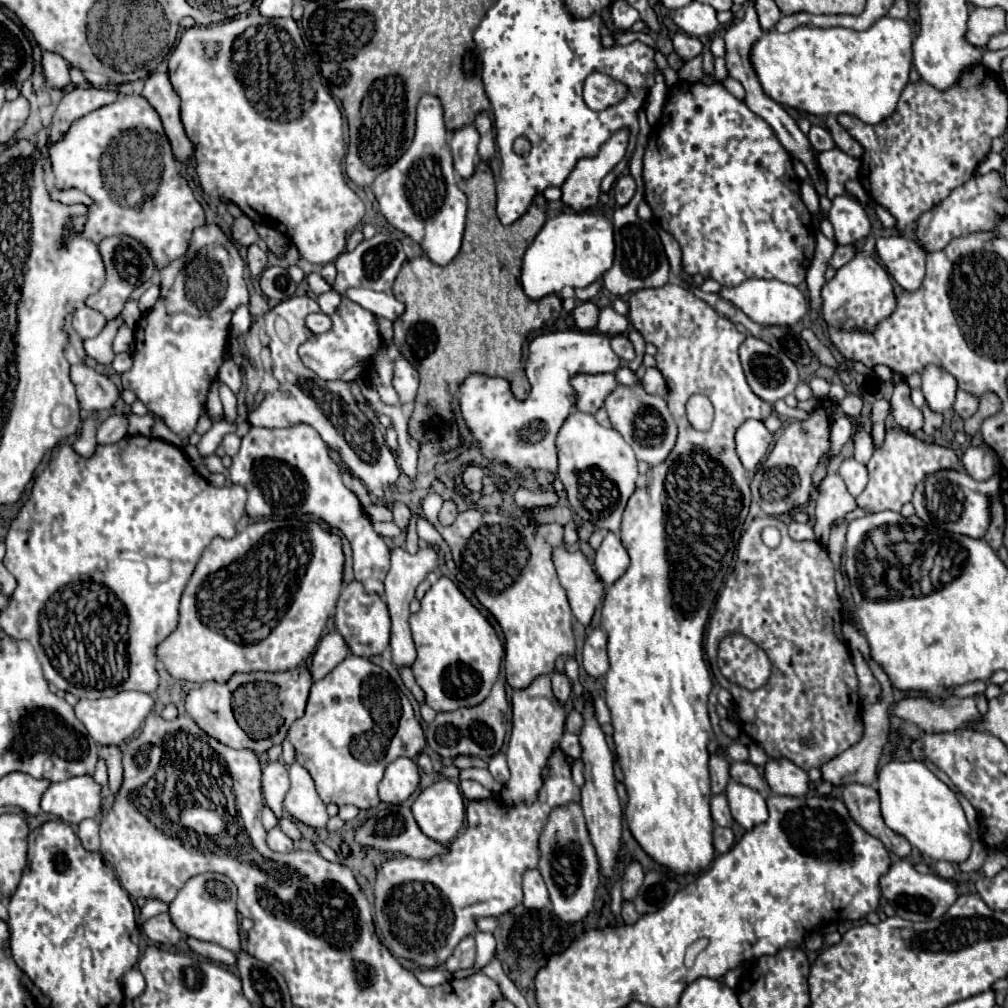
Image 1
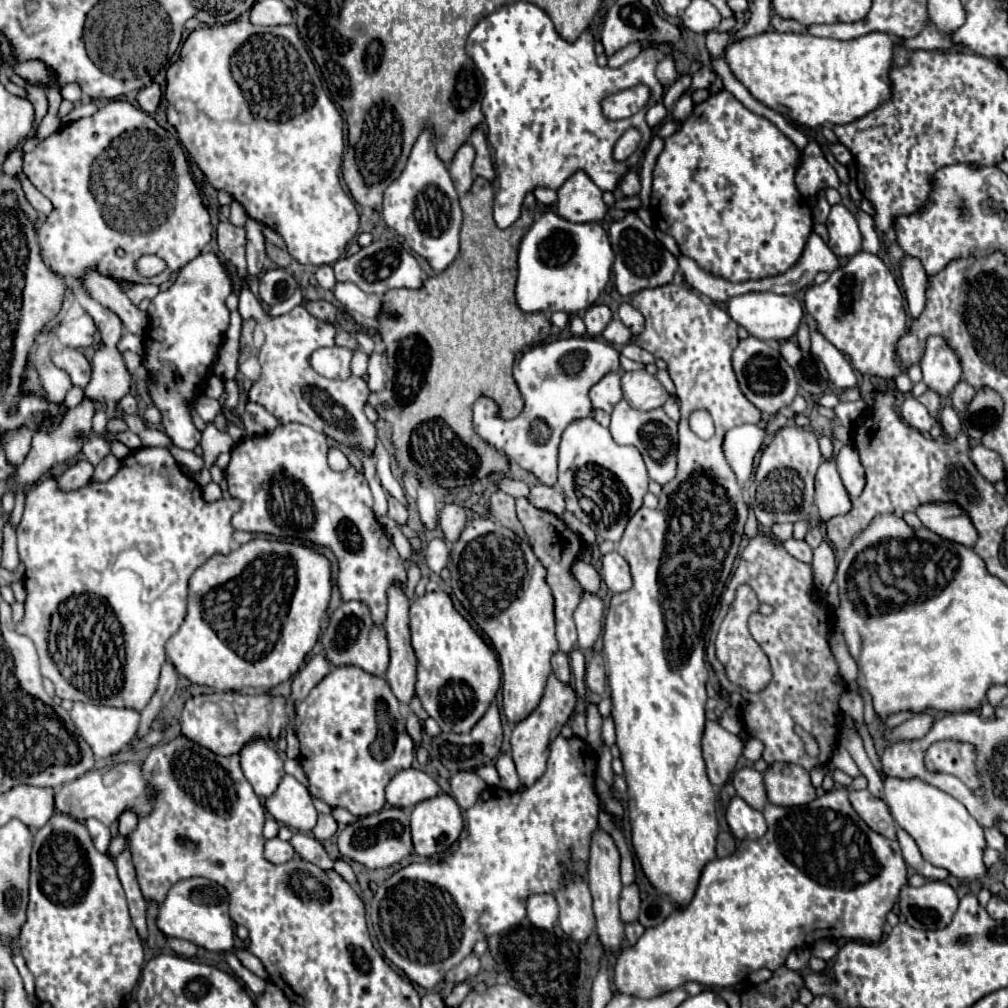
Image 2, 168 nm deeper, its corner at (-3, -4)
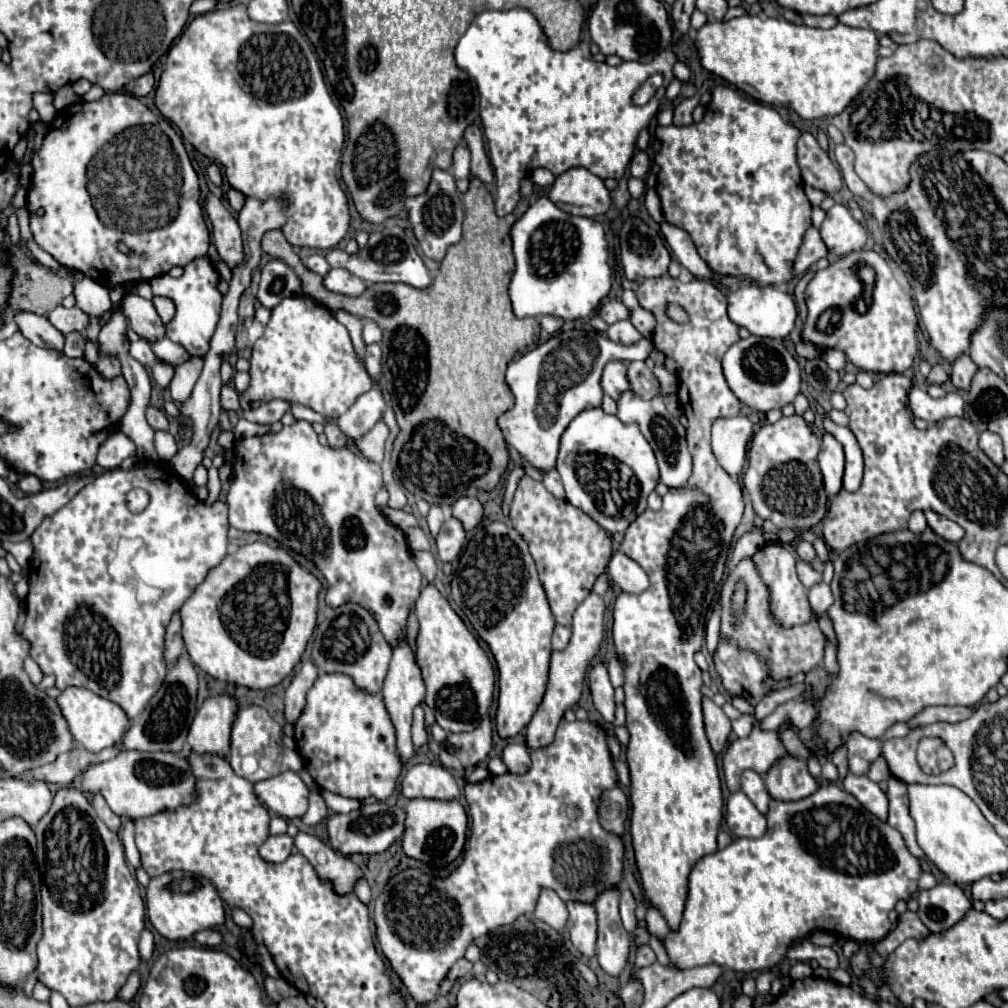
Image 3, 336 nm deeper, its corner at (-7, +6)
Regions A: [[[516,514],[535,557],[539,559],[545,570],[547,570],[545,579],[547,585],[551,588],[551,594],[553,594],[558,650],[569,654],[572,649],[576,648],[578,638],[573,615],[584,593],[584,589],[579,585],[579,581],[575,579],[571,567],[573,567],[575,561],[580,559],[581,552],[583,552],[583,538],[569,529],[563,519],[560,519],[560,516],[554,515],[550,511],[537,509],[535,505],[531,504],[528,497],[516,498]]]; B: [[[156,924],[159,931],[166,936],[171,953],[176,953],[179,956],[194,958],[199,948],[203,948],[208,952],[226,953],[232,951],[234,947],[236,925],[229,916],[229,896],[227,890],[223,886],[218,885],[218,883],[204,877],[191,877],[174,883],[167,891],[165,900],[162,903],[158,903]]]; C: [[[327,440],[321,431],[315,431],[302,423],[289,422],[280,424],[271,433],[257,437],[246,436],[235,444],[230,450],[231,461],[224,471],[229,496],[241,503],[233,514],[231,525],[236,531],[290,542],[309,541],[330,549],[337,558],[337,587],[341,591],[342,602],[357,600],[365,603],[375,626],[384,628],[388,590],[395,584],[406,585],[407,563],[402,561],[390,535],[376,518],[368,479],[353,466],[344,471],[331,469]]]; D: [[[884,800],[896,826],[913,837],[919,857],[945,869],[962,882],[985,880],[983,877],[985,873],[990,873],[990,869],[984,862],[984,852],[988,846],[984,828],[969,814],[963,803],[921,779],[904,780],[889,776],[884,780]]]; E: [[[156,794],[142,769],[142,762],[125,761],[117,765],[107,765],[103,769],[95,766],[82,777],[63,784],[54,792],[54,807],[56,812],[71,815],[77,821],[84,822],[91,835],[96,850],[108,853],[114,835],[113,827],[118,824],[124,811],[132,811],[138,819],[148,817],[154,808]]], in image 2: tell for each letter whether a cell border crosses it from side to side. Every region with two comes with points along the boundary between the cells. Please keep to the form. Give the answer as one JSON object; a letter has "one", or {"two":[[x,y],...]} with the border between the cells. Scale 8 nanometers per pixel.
{"A":"one","B":{"two":[[166,938],[184,938],[200,947]]},"C":"one","D":"one","E":{"two":[[83,821],[94,817],[112,829]]}}

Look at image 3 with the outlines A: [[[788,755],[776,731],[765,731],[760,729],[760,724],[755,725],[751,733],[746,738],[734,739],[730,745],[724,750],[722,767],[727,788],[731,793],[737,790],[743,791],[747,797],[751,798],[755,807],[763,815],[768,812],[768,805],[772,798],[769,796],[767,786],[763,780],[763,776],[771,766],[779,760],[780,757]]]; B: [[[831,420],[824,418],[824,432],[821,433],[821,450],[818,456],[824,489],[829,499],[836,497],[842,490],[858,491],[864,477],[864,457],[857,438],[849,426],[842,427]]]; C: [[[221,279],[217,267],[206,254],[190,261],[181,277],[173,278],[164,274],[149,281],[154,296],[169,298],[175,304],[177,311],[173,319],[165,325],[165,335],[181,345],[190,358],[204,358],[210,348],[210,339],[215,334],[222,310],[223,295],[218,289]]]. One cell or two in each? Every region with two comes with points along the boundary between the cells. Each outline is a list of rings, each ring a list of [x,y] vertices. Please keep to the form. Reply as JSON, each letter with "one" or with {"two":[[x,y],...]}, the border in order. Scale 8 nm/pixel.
{"A":{"two":[[762,776],[752,768],[745,768],[739,776],[740,789]]},"B":{"two":[[824,431],[827,431],[843,449],[843,489]]},"C":"one"}

